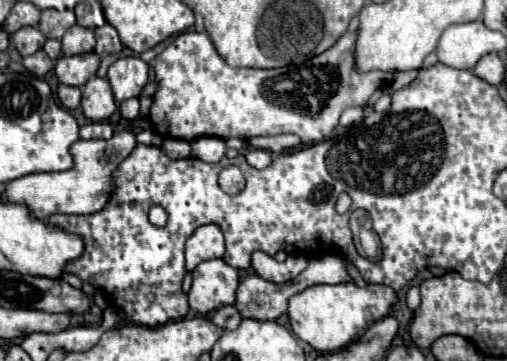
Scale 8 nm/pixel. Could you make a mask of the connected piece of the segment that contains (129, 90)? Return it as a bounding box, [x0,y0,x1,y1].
[107,57,149,103]

